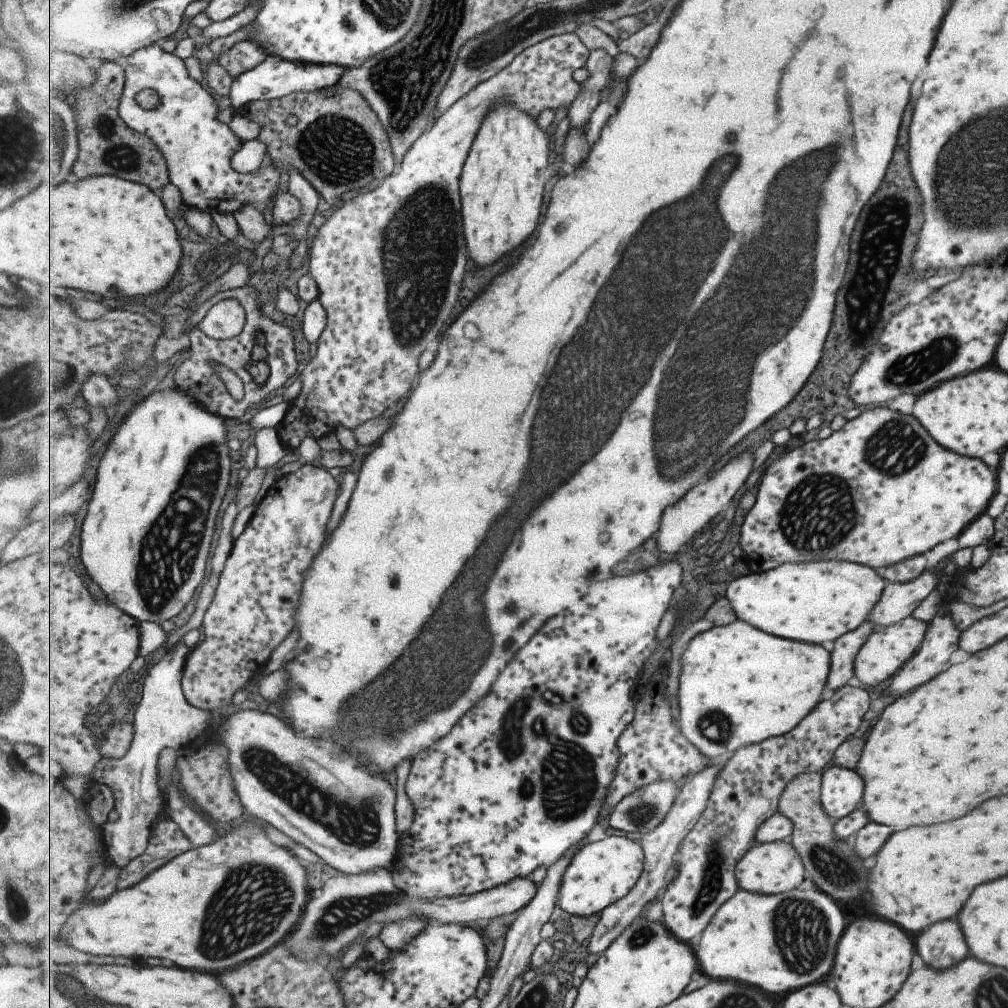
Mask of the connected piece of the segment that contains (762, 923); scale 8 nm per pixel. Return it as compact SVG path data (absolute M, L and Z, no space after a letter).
M816 887L775 895L741 889L704 931L697 953L702 972L713 979L748 982L770 994L788 994L819 983L833 969L836 944L844 932L846 920L838 904Z

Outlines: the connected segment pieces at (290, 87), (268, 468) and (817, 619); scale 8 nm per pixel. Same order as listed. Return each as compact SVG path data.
M270 54L266 62L258 68L239 76L232 87L232 106L240 108L256 100L274 100L292 93L313 93L338 85L348 69L342 65L321 65L286 60Z
M261 427L256 436L256 446L258 450L257 466L267 472L262 484L262 492L256 500L258 506L261 500L268 496L268 492L278 480L278 464L284 460L284 456L289 454L288 443L283 441L277 427Z
M819 560L786 563L768 572L753 572L732 581L726 596L732 601L740 619L769 633L800 642L832 644L844 633L858 629L870 618L873 606L880 600L886 582L869 566L850 561Z

